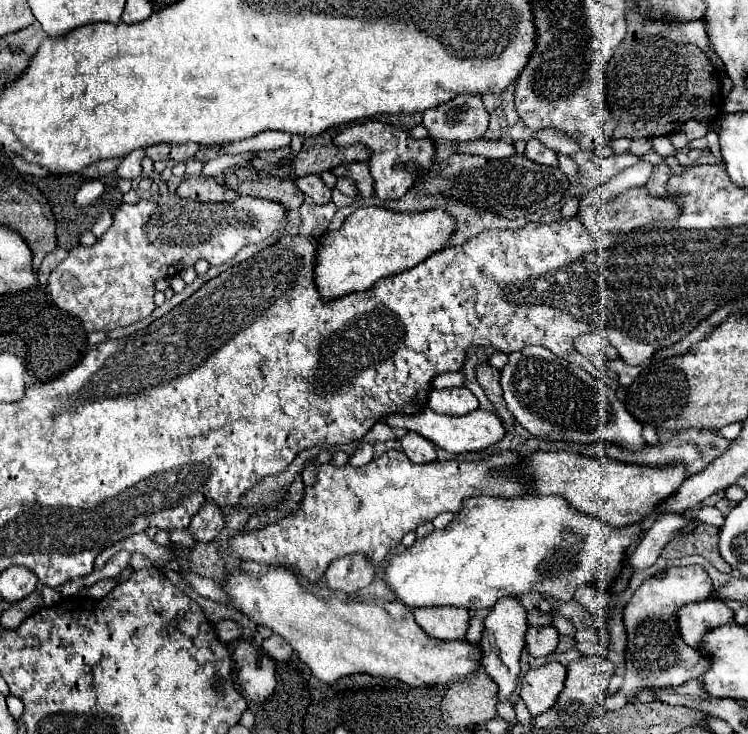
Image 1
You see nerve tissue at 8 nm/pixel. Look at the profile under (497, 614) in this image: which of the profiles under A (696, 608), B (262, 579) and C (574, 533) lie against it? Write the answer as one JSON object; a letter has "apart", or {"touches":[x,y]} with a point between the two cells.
{"A":"apart","B":{"touches":[480,655]},"C":{"touches":[501,598]}}

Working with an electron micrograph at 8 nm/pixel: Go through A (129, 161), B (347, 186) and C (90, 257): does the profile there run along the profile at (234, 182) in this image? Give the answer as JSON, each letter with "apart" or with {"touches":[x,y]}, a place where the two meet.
{"A":"apart","B":"apart","C":{"touches":[265,198]}}

